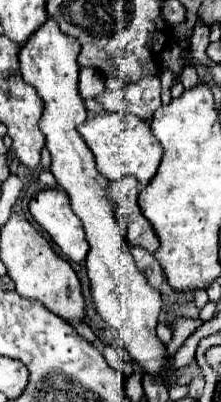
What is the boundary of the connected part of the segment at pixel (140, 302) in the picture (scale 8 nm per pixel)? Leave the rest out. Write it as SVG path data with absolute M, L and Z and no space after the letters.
M49 18L23 44L19 52L21 74L23 80L31 84L45 102L39 128L45 134L47 148L51 152L51 172L57 178L57 184L69 194L73 212L85 226L85 236L89 242L85 266L91 280L93 304L99 316L117 330L117 340L143 368L145 374L161 378L165 384L175 384L177 370L171 368L167 348L155 334L157 316L161 312L161 294L147 284L145 276L135 266L125 238L125 225L117 224L113 202L105 194L109 180L97 172L95 158L77 132L77 126L83 124L87 116L83 98L79 96L79 50L81 44L77 44L77 40L73 40L71 36L65 36L59 24Z

